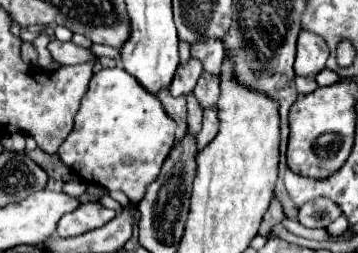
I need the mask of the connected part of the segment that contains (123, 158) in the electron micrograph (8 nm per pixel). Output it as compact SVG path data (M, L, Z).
M122 67L100 69L92 75L74 129L62 143L58 157L86 183L118 189L136 203L144 197L146 185L160 173L174 145L174 133L176 121L168 119L160 99L148 93L136 77Z

